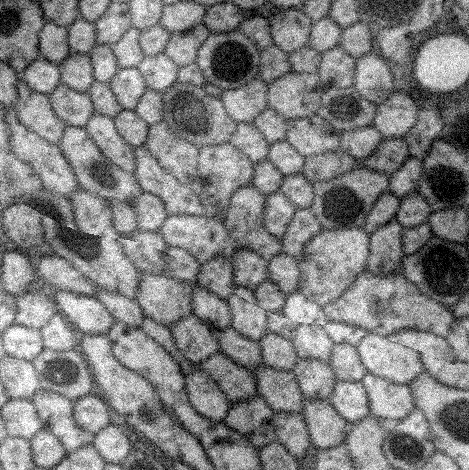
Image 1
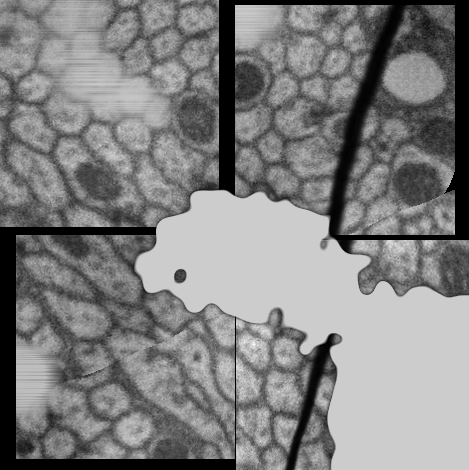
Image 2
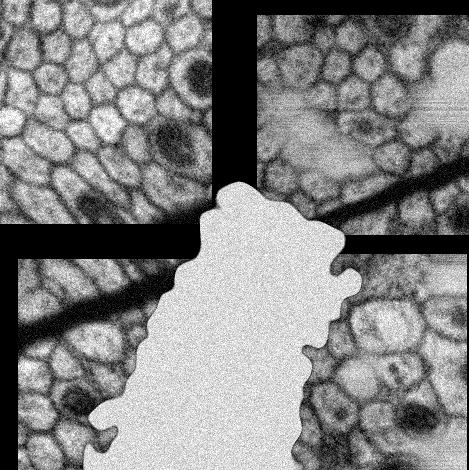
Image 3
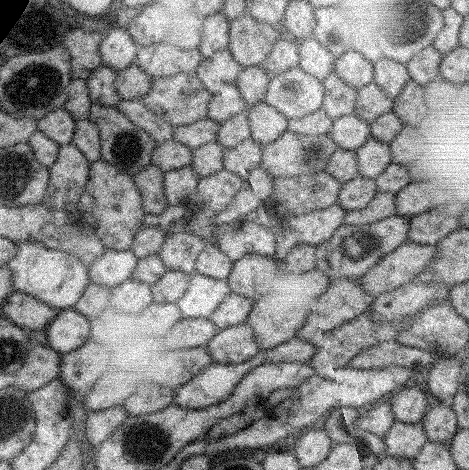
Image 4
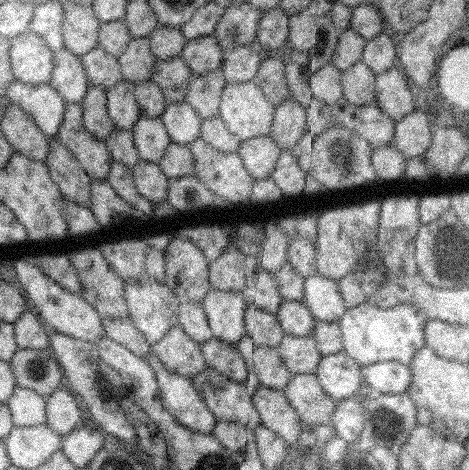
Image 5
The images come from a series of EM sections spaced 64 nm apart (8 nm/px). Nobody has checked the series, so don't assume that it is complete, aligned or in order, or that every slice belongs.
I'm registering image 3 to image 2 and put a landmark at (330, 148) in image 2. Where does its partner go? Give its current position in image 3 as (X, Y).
(353, 147)

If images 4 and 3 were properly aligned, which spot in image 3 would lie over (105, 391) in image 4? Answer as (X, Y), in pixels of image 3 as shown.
(309, 430)

